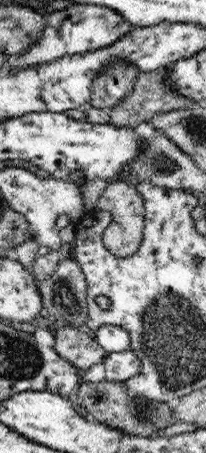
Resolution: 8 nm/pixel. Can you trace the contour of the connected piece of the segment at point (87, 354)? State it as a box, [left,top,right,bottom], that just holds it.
[53,324,107,372]

